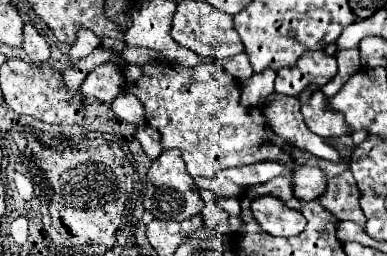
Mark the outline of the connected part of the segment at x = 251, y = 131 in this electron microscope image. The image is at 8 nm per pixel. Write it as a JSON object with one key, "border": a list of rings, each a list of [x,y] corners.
{"border":[[[206,62],[194,68],[184,68],[180,64],[164,64],[164,66],[124,66],[124,76],[126,76],[126,90],[132,92],[134,96],[138,96],[144,102],[144,110],[146,110],[146,120],[152,128],[156,128],[162,134],[162,148],[170,150],[170,148],[178,148],[182,152],[182,158],[186,162],[188,174],[192,178],[198,176],[206,176],[206,178],[214,178],[218,174],[218,170],[224,168],[234,168],[234,166],[244,166],[244,164],[252,164],[252,162],[260,162],[260,160],[278,160],[286,166],[286,172],[294,172],[298,166],[308,164],[308,166],[320,166],[328,178],[340,174],[342,170],[346,170],[346,166],[334,166],[326,160],[314,158],[306,152],[296,150],[294,146],[286,144],[284,140],[280,140],[268,126],[268,122],[264,120],[262,108],[246,108],[240,102],[240,86],[238,82],[224,70],[222,62]]]}

